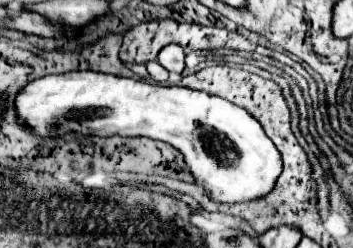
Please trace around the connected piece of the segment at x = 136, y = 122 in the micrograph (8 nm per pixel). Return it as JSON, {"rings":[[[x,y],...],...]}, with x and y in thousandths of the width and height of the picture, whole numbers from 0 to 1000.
{"rings":[[[193,286],[176,302],[130,302],[119,319],[85,327],[45,383],[45,464],[57,504],[108,552],[181,552],[187,536],[227,544],[283,544],[283,552],[419,552],[482,577],[527,633],[527,657],[550,722],[589,770],[589,794],[618,819],[680,819],[748,794],[782,746],[799,698],[799,641],[776,577],[759,560],[748,520],[714,464],[686,431],[657,423],[623,391],[589,383],[578,367],[544,367],[527,351],[465,351],[408,327],[351,319],[283,286]]]}

